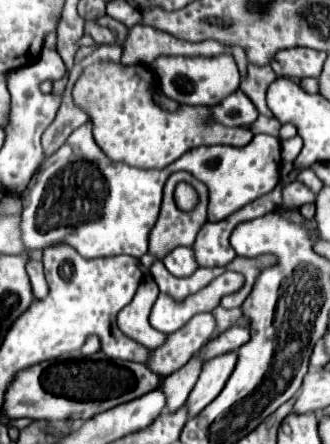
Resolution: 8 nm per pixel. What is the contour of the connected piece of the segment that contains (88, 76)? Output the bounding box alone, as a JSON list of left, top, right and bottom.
[73,62,253,170]

